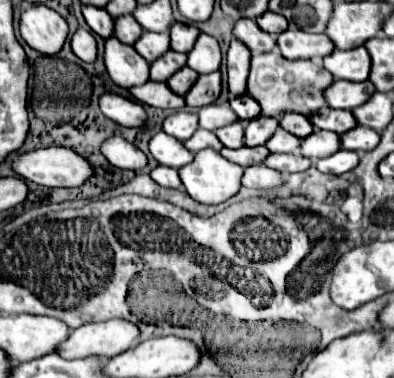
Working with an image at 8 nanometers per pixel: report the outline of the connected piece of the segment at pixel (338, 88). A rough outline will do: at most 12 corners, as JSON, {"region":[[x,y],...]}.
{"region":[[334,80],[324,90],[330,108],[352,110],[374,94],[374,84]]}

